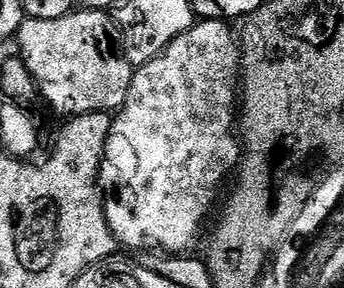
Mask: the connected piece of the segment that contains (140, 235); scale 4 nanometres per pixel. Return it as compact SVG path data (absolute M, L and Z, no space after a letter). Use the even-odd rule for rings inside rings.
M201 19L194 22L192 27L186 29L182 35L175 37L167 49L163 49L151 61L147 61L142 67L133 72L133 80L127 89L127 99L121 110L113 115L113 124L109 130L109 136L105 142L105 158L101 161L101 173L99 186L105 205L105 220L111 229L111 233L117 238L122 248L134 247L141 251L147 250L157 253L189 253L197 243L197 234L209 215L209 206L217 199L217 190L221 182L229 175L229 170L238 166L243 154L242 144L233 136L235 131L235 115L233 119L233 90L239 87L239 68L241 66L241 52L238 40L228 22L224 19Z

